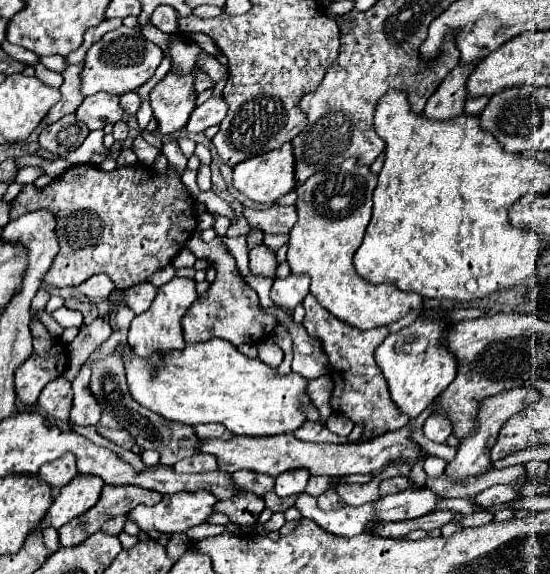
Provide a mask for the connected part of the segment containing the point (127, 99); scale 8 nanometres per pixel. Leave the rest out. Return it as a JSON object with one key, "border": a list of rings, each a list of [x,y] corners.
{"border":[[[129,92],[125,96],[121,96],[121,108],[127,112],[127,114],[137,114],[141,106],[141,98],[137,92]]]}

